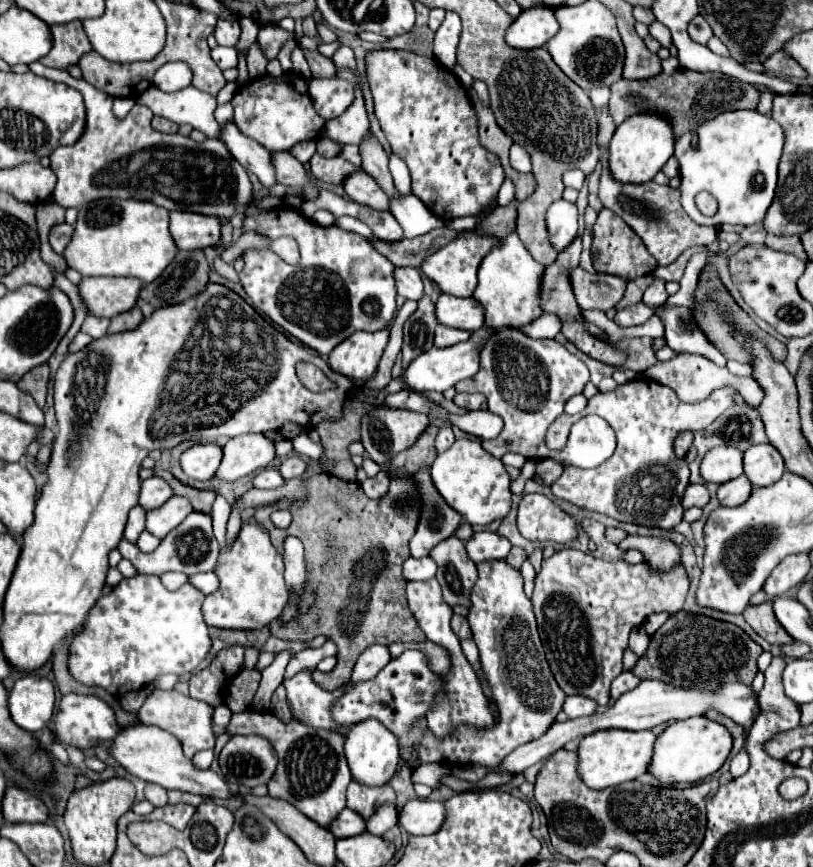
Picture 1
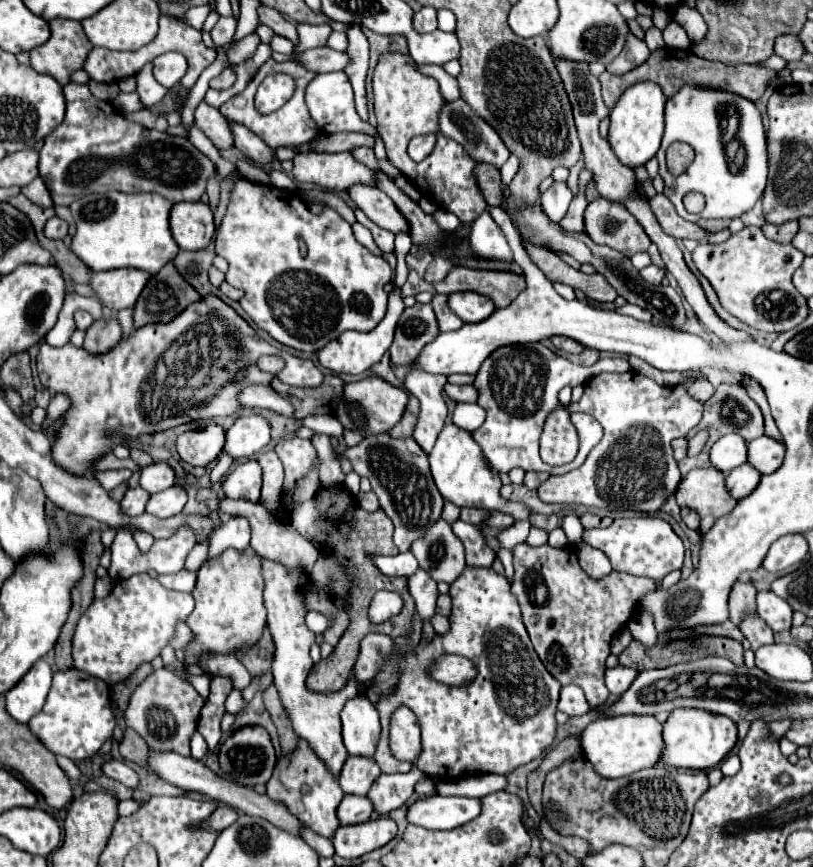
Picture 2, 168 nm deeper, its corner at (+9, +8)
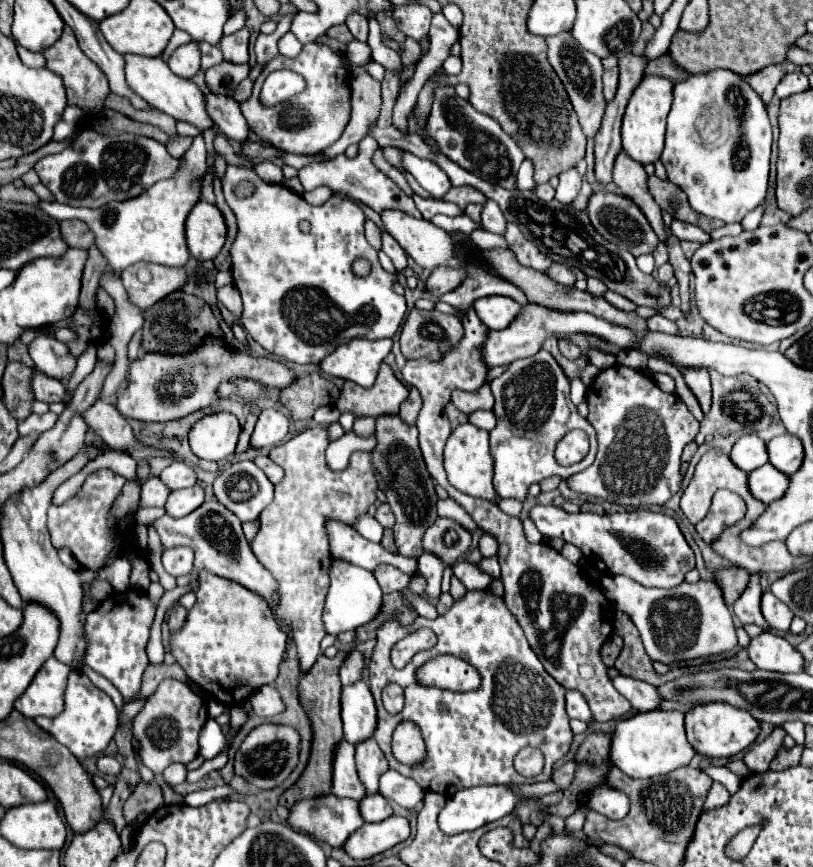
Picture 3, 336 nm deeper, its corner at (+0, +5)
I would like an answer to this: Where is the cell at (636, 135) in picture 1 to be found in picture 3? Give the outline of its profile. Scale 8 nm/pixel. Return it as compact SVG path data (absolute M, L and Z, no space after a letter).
M644 76L626 106L622 122L622 146L624 152L640 164L654 164L664 150L666 116L672 106L672 88L674 84L670 80L664 80L662 76Z

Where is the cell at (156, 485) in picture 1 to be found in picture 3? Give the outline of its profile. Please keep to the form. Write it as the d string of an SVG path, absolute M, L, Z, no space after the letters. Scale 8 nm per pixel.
M174 462L168 468L162 470L160 474L162 482L170 488L170 490L178 490L178 488L190 488L196 484L196 472L194 468L190 468L186 462Z

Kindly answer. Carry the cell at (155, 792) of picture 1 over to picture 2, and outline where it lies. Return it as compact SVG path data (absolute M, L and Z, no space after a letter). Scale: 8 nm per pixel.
M109 761L109 763L105 763L103 765L103 773L109 775L111 779L121 781L123 785L127 785L131 789L135 789L139 785L139 775L123 761Z

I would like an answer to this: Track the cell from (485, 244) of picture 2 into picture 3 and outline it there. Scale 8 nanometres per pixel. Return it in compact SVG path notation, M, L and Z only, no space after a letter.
M486 200L486 204L482 206L482 224L486 226L488 232L504 234L506 220L504 220L504 214L502 214L500 206L494 200Z

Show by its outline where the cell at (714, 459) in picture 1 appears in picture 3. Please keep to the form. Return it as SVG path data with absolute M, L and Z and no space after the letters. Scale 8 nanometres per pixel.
M748 434L734 444L730 458L744 472L752 472L768 462L768 450L764 440L760 440L756 434Z

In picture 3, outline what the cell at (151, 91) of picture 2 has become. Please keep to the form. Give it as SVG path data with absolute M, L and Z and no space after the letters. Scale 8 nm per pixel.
M176 28L173 32L172 38L170 39L170 42L168 43L168 46L161 55L162 60L167 63L168 58L172 55L172 52L174 52L174 50L182 44L186 44L185 32Z

